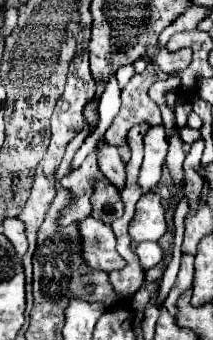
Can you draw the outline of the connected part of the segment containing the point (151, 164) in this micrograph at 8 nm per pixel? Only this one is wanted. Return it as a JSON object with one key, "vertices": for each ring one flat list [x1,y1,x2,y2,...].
{"vertices":[[152,126,146,136,144,136,144,162,142,170,138,176,138,186,142,194,148,194,158,188,164,158,168,152,168,142,166,142,166,132,164,126]]}

